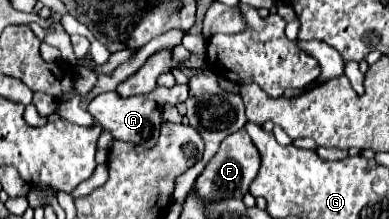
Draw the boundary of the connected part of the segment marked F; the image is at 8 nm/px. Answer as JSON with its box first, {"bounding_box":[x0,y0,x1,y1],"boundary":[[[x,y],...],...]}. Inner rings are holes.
{"bounding_box":[192,129,260,201],"boundary":[[[240,129],[226,137],[220,145],[220,151],[206,163],[204,171],[198,175],[198,179],[192,185],[192,193],[202,201],[222,201],[226,197],[242,199],[250,191],[250,183],[258,175],[260,169],[260,153],[250,141],[246,129]]]}

